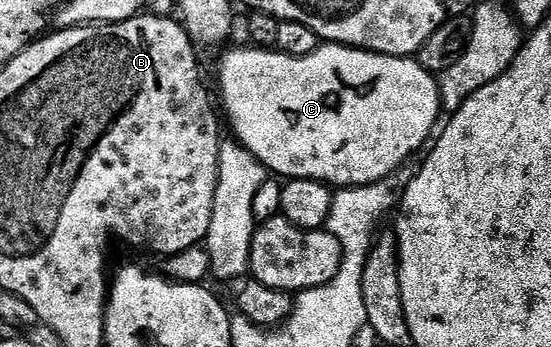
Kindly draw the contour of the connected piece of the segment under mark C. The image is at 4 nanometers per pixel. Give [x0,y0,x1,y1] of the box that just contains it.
[218,44,442,188]

